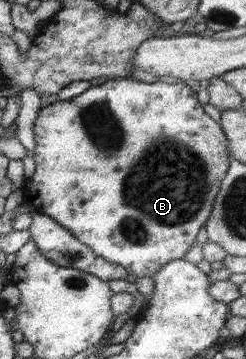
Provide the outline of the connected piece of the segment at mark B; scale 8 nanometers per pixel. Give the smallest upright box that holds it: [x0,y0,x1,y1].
[23,77,229,278]

